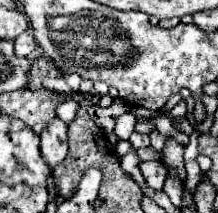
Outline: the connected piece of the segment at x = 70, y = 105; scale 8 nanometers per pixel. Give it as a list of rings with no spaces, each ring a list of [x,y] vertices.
[[[72,99],[66,101],[57,107],[57,117],[61,119],[65,124],[69,125],[74,120],[80,107],[80,104]]]

